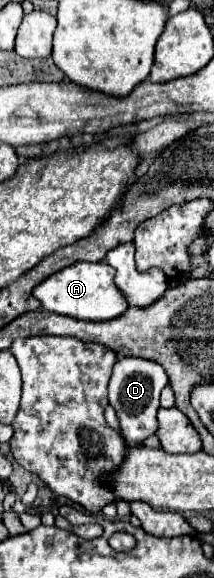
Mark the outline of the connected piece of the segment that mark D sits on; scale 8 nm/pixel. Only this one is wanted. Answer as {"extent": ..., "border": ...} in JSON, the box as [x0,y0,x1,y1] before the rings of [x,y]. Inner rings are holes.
{"extent":[108,358,168,448],"border":[[[122,358],[116,362],[114,374],[110,378],[108,394],[110,394],[110,404],[114,406],[120,422],[122,438],[128,448],[144,446],[144,440],[158,430],[158,420],[156,420],[156,412],[160,408],[158,398],[166,384],[168,384],[168,376],[162,370],[162,366],[158,366],[156,362],[148,362],[144,358]]]}

